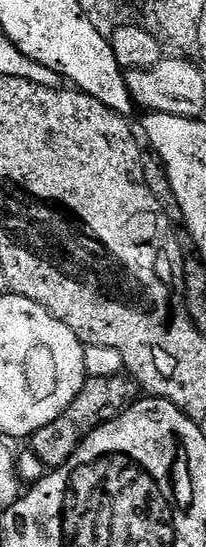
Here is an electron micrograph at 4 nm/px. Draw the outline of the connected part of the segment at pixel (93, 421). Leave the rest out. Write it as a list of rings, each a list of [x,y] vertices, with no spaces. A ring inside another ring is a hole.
[[[129,375],[113,376],[112,378],[88,378],[82,384],[82,388],[72,398],[72,402],[56,418],[56,422],[48,422],[48,426],[40,426],[33,436],[29,437],[28,445],[34,451],[34,456],[42,464],[47,464],[47,469],[53,470],[62,465],[80,442],[92,434],[101,424],[107,424],[112,418],[116,418],[126,408],[129,408],[135,400],[139,399],[140,389]]]

